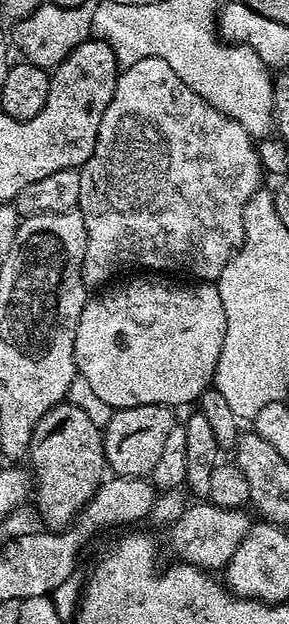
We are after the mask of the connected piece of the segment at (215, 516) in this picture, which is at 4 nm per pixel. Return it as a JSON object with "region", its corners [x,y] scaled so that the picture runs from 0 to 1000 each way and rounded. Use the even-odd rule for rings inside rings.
{"region":[[[657,806],[623,832],[581,848],[588,880],[619,901],[675,905],[682,912],[768,915],[817,889],[817,877],[844,870],[844,857],[858,857],[872,830],[851,824],[848,814],[779,816],[723,806]]]}

